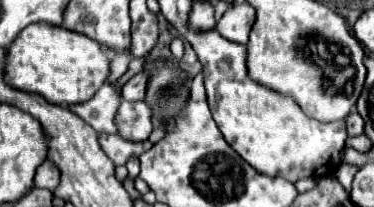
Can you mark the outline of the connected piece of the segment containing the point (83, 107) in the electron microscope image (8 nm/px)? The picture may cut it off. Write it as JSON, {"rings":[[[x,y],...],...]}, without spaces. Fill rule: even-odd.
{"rings":[[[104,84],[94,94],[92,100],[82,104],[70,104],[68,108],[100,134],[100,132],[116,132],[114,114],[118,106],[120,106],[120,92],[114,92],[110,84]],[[108,98],[110,98],[110,104],[108,104]]]}

